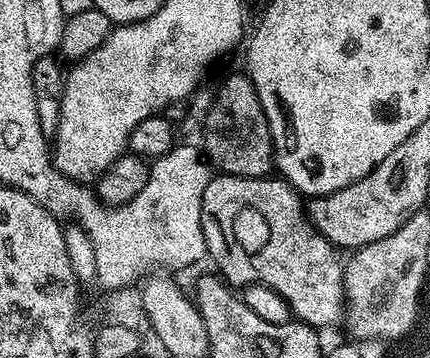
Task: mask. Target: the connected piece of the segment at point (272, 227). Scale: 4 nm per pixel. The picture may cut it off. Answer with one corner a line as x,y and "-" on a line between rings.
220,173
219,175
209,176
206,183
206,191
202,193
202,235
206,239
206,247
208,248
207,256
212,257
212,261
217,265
219,276
223,277
232,287
245,287
252,284
262,284
268,288
272,288
274,292
282,297
287,305
287,312
291,314
295,320
303,321
304,324
312,326
317,331
323,331
327,325
340,325
342,318
346,312
346,302
344,300
344,266
342,264
341,254
336,246
330,244
325,237
312,226
308,219
305,202
302,200
301,194
297,193
287,181
283,179
275,179
272,181
271,176
266,177
239,177
238,175
230,175
229,173

